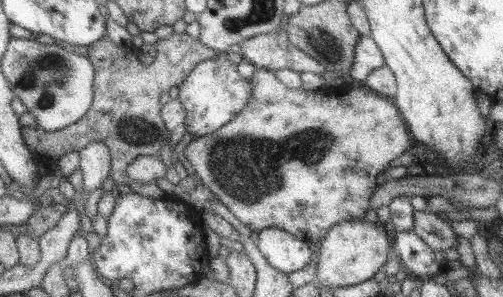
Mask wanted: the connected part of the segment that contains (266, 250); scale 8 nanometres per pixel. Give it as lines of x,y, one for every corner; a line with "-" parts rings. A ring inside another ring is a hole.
264,228
257,231
256,246
271,268
286,275
311,262
308,242
294,238
284,230

